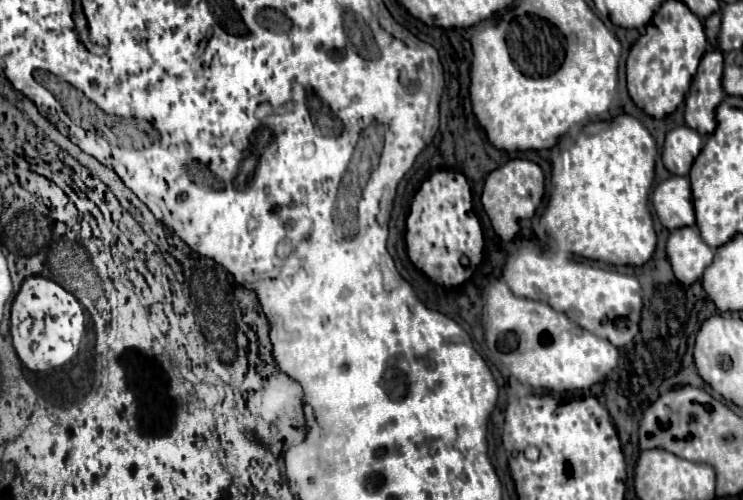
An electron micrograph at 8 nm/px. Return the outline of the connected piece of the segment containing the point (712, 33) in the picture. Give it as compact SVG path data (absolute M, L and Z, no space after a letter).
M714 13L710 15L706 21L704 21L704 27L706 27L706 37L708 37L708 43L716 49L716 37L720 33L720 13Z

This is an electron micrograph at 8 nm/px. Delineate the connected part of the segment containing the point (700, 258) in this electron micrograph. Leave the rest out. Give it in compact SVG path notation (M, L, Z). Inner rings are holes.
M694 227L672 231L666 253L676 279L684 285L698 281L714 257L714 251L702 241L700 233Z

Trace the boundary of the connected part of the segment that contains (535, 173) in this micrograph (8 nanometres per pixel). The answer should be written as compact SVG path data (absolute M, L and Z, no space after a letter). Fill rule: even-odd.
M512 159L504 167L498 167L488 175L488 179L484 183L484 191L482 191L482 205L484 205L486 215L492 221L494 231L504 241L512 241L516 237L516 233L520 231L520 221L534 217L536 209L542 203L542 197L544 197L542 169L532 161Z

